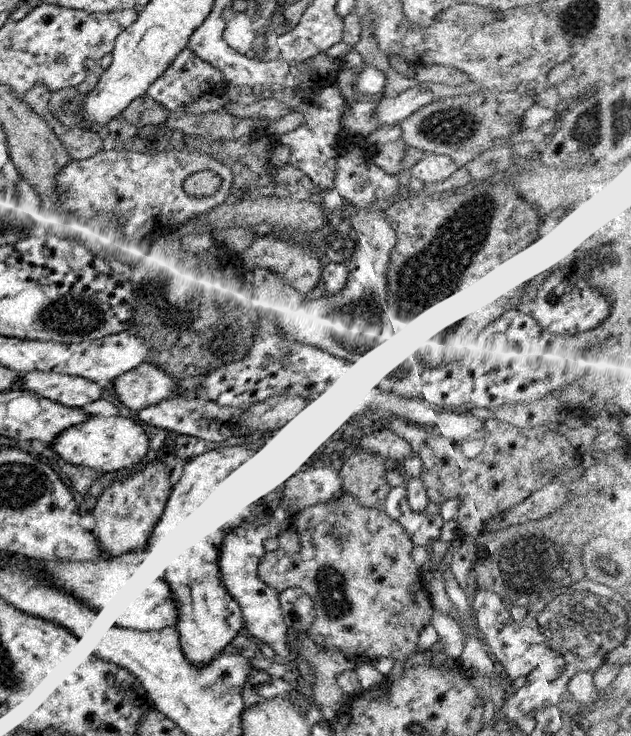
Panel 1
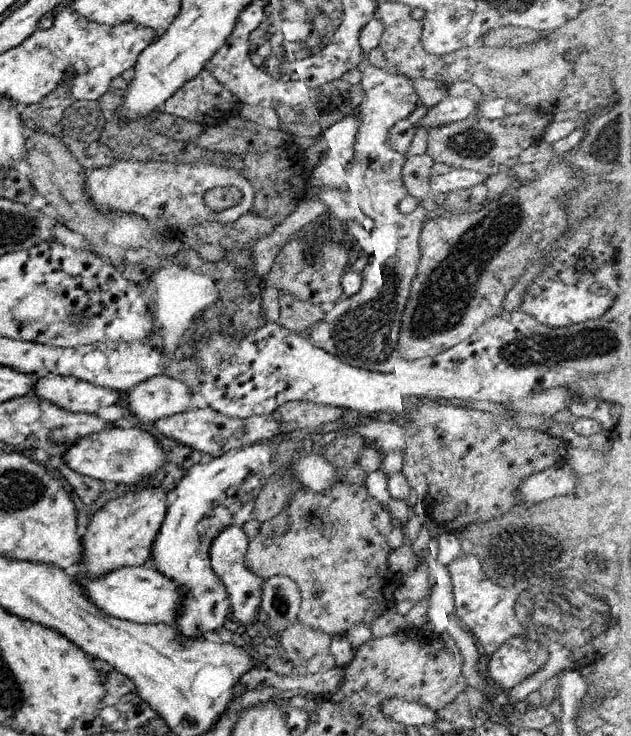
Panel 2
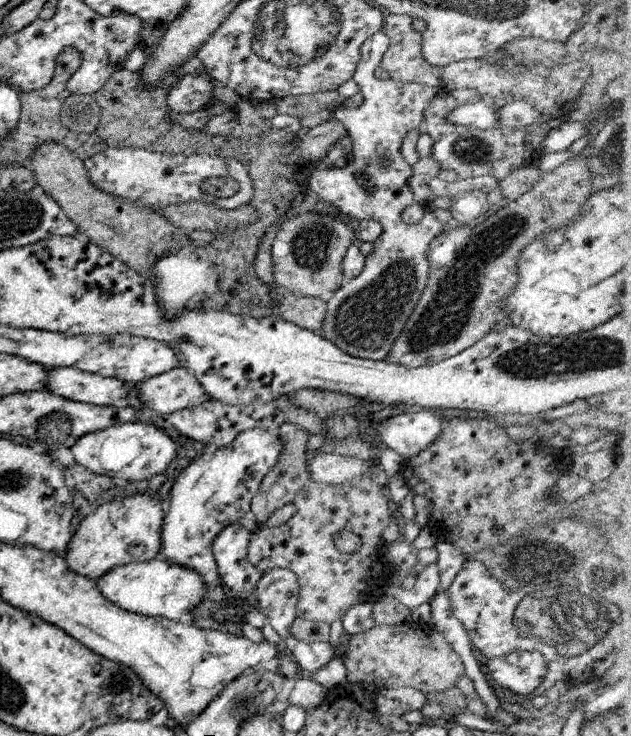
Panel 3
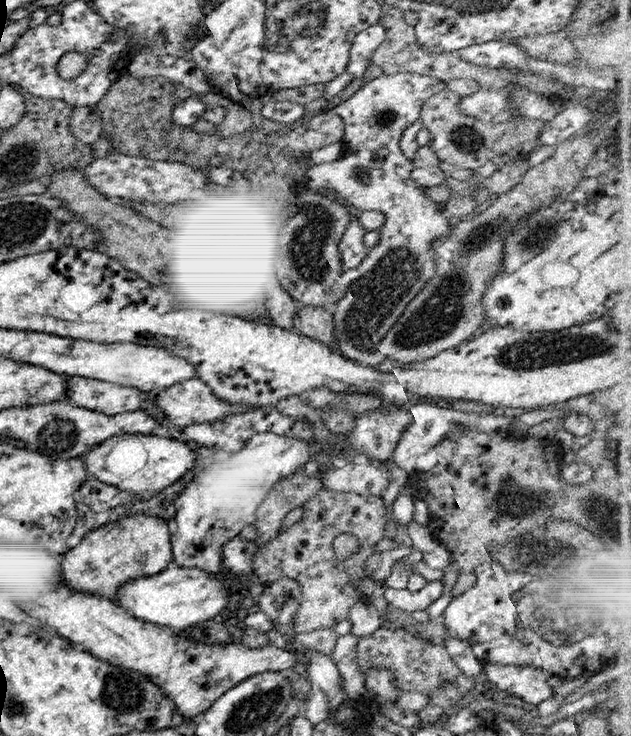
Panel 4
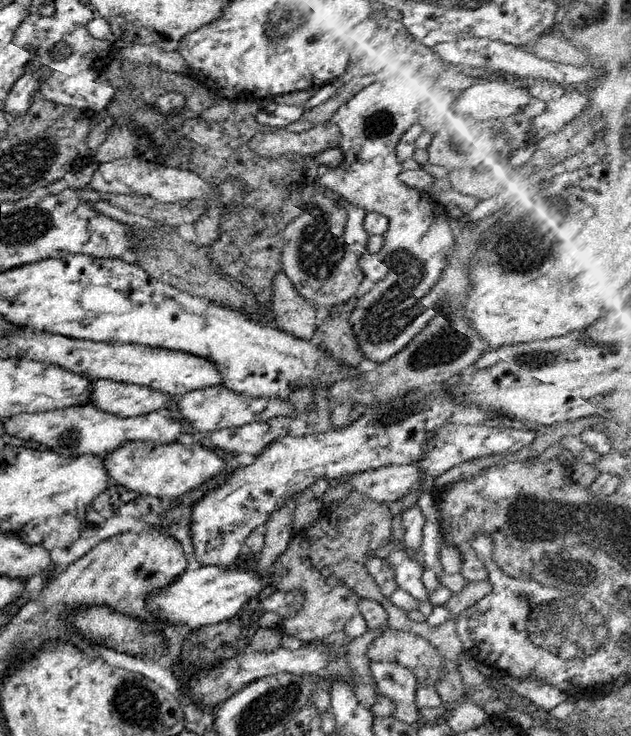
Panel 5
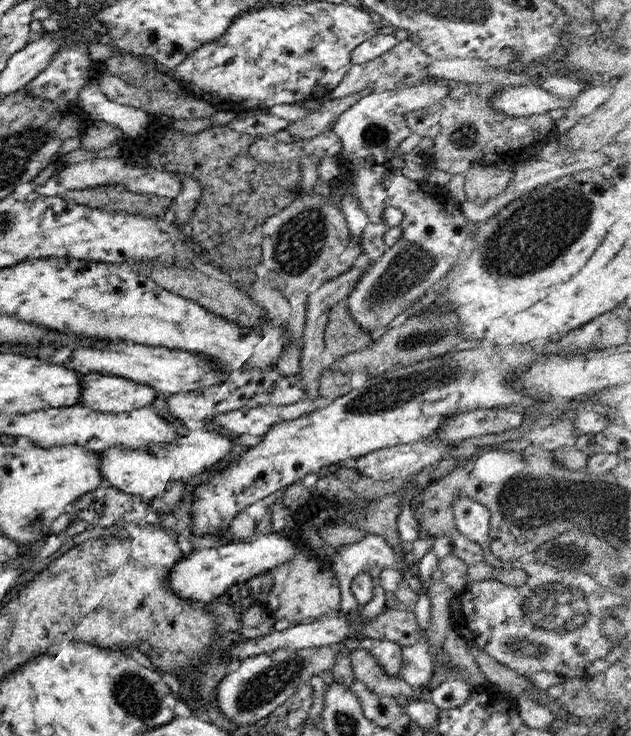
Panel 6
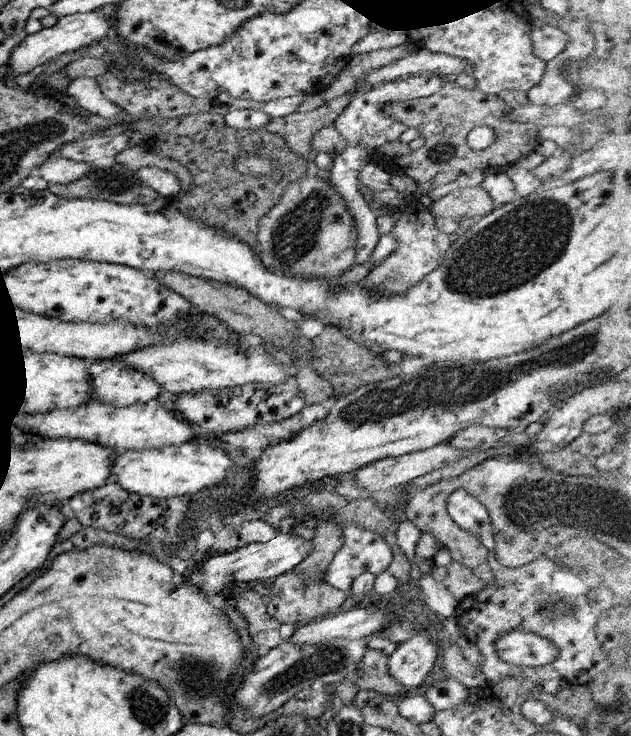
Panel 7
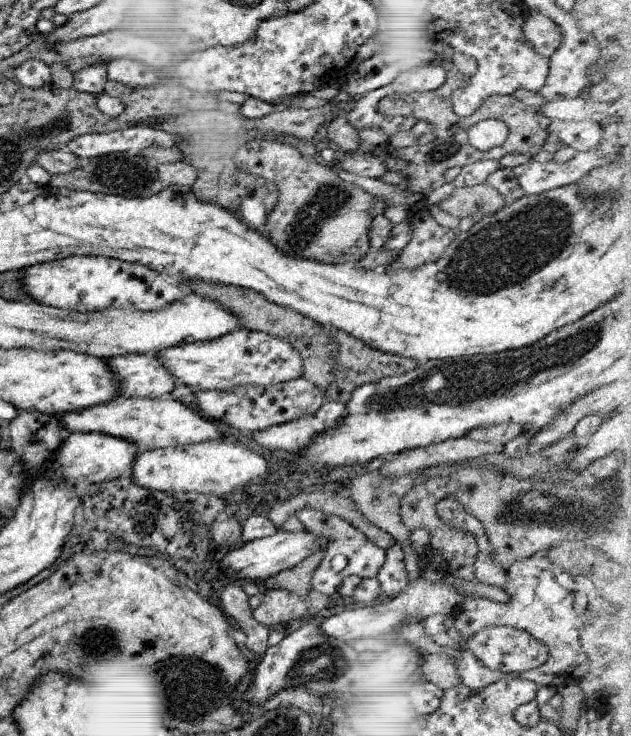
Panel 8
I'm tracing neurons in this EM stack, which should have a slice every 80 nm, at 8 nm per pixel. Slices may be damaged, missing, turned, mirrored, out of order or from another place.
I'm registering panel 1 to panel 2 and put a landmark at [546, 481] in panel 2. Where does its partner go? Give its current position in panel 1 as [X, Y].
[562, 493]

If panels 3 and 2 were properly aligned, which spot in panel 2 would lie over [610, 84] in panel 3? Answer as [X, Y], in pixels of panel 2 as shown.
[607, 75]

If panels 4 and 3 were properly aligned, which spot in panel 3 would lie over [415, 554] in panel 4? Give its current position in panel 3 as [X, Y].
[411, 546]

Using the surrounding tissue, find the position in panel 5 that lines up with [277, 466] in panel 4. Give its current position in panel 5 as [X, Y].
[287, 468]

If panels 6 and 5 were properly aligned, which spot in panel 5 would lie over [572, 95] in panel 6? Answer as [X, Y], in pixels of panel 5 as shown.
[552, 93]

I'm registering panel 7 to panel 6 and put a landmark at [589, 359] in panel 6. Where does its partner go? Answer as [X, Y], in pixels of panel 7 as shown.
[574, 372]

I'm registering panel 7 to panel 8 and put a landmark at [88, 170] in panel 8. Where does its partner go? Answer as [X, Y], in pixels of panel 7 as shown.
[79, 175]

